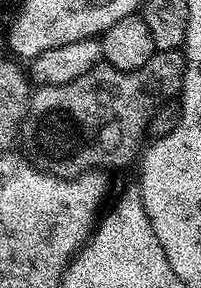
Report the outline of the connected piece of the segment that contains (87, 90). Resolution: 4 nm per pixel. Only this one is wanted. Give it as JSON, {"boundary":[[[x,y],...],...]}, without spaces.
{"boundary":[[[157,50],[154,56],[150,56],[150,60],[146,60],[146,64],[142,64],[142,68],[137,70],[116,70],[107,64],[101,64],[94,67],[90,72],[86,72],[86,76],[78,76],[78,80],[70,80],[70,84],[54,84],[53,86],[41,85],[39,88],[33,89],[32,98],[28,101],[28,114],[24,118],[22,133],[19,135],[19,145],[24,145],[22,149],[23,157],[38,170],[43,170],[45,175],[59,178],[61,180],[73,180],[81,178],[83,174],[89,172],[109,172],[108,170],[120,170],[123,166],[128,166],[137,161],[138,155],[142,150],[142,143],[146,138],[148,121],[154,116],[154,112],[162,104],[173,101],[179,95],[180,87],[184,85],[184,56],[180,50]]]}

